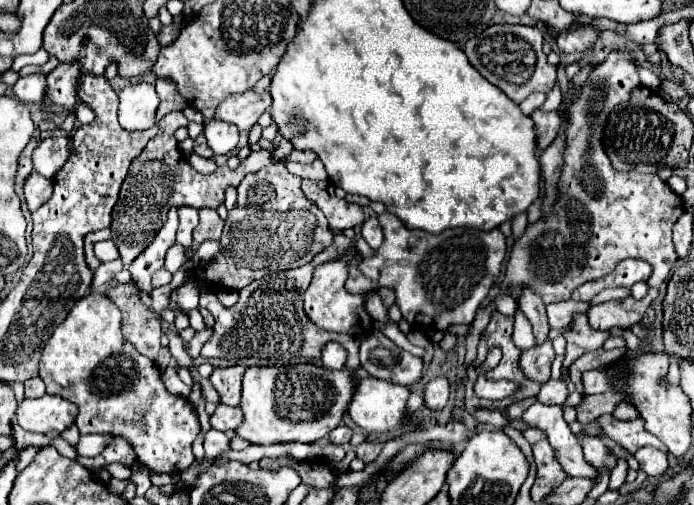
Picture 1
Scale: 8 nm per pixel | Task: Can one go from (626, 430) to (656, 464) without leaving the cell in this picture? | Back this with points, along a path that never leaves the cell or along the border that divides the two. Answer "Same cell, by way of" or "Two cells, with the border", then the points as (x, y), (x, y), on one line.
Two cells, with the border (633, 454), (636, 453), (638, 449), (647, 446), (652, 446), (656, 449), (659, 449), (660, 451), (667, 452)

